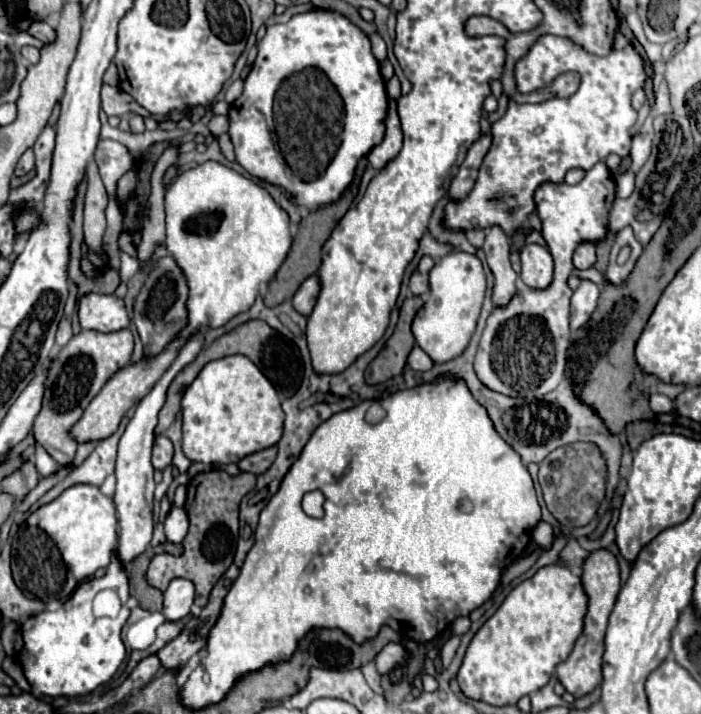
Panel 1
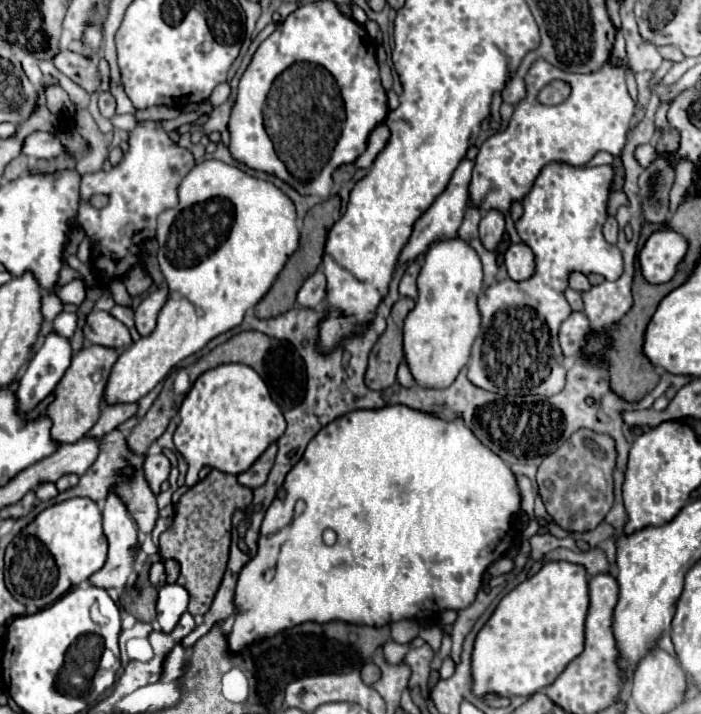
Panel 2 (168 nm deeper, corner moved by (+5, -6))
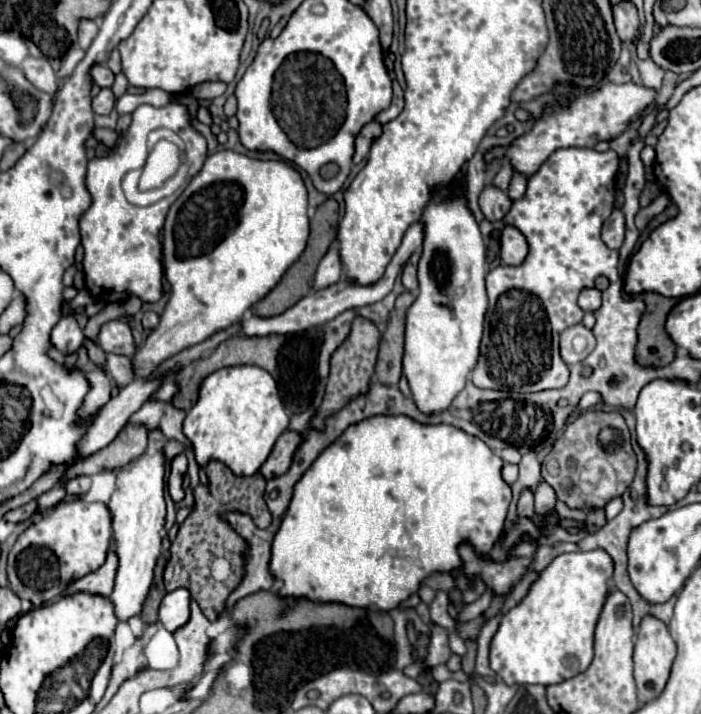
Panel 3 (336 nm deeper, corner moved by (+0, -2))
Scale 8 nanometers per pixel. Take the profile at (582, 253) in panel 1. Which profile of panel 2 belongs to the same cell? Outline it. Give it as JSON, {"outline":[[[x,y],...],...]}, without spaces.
{"outline":[[[573,273],[571,277],[569,277],[569,287],[571,289],[575,289],[575,291],[589,291],[591,287],[589,287],[589,281],[587,281],[587,277],[585,275],[581,275],[581,273]]]}

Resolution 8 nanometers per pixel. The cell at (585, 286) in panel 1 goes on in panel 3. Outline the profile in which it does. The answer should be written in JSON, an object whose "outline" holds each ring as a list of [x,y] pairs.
{"outline":[[[582,323],[568,327],[560,335],[560,353],[568,365],[584,361],[588,357],[588,353],[594,349],[594,345],[596,345],[596,339],[594,339],[592,331],[588,327],[584,327]]]}

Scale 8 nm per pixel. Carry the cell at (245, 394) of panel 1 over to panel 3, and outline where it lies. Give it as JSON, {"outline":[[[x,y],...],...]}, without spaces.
{"outline":[[[234,365],[210,373],[200,387],[196,405],[184,419],[184,435],[194,447],[198,465],[216,459],[236,475],[254,475],[270,455],[280,433],[288,429],[288,415],[278,397],[276,381],[256,365]]]}

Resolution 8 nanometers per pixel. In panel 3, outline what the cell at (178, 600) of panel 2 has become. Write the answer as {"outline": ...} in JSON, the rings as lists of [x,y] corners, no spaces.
{"outline":[[[174,589],[166,593],[160,605],[160,623],[174,633],[190,617],[190,593],[188,589]]]}

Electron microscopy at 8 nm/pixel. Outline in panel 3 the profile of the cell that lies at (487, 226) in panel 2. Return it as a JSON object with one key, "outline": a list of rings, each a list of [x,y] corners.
{"outline":[[[492,185],[480,193],[480,209],[488,221],[502,221],[510,207],[512,201],[508,199],[508,195]]]}

